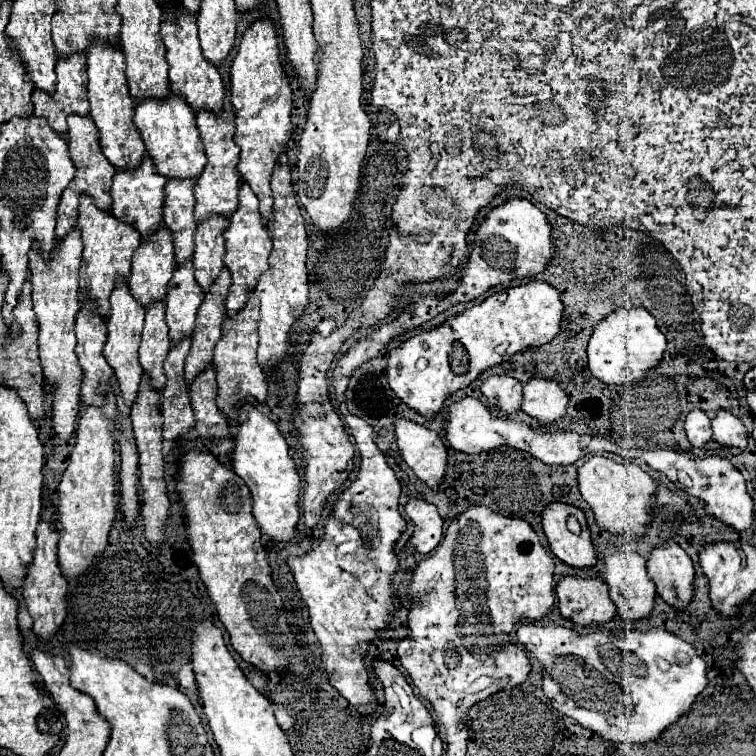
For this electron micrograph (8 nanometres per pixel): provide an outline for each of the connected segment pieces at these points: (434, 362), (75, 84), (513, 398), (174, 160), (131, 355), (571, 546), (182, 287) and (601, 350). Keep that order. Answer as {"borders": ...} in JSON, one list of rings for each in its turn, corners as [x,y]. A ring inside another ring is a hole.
{"borders":[[[[540,280],[510,288],[504,304],[498,302],[498,294],[492,294],[480,306],[472,306],[442,326],[420,332],[394,348],[388,356],[390,388],[408,408],[434,420],[446,398],[470,386],[484,370],[510,360],[526,348],[548,344],[560,332],[562,314],[564,304],[558,298],[558,290]]],[[[74,54],[68,60],[60,58],[58,64],[56,64],[56,74],[58,74],[58,84],[56,84],[54,96],[44,94],[42,90],[34,90],[32,104],[34,104],[34,116],[46,118],[48,126],[64,138],[68,134],[66,118],[70,114],[80,114],[80,116],[90,114],[90,104],[88,104],[88,98],[86,98],[86,56],[84,54]]],[[[490,376],[482,386],[482,394],[490,406],[500,410],[498,416],[510,416],[520,410],[522,384],[510,376]]],[[[170,94],[164,100],[152,100],[146,98],[138,102],[134,126],[138,128],[142,142],[146,146],[146,154],[152,158],[156,166],[156,174],[162,174],[166,178],[198,178],[204,172],[206,154],[204,144],[200,144],[200,136],[196,130],[196,116],[186,106],[180,96]]],[[[118,282],[118,286],[114,288],[112,296],[110,296],[110,316],[108,316],[108,340],[104,346],[104,358],[108,360],[108,364],[112,366],[120,390],[122,390],[122,398],[130,404],[134,404],[138,400],[138,384],[140,378],[144,374],[140,362],[138,362],[138,346],[140,346],[140,338],[142,338],[142,326],[144,326],[144,308],[132,298],[128,284],[126,282]]],[[[554,502],[552,506],[548,506],[548,510],[544,510],[542,526],[544,526],[544,534],[550,542],[550,550],[564,564],[578,568],[578,570],[596,566],[598,558],[596,558],[596,552],[594,552],[590,530],[586,526],[584,512],[580,508]],[[568,516],[574,516],[582,524],[580,536],[576,536],[568,530],[568,526],[566,526]]],[[[188,260],[174,270],[172,280],[168,282],[166,324],[170,328],[170,340],[174,344],[180,342],[180,338],[194,334],[194,320],[202,300],[204,294],[194,280],[192,260]]],[[[622,306],[594,328],[588,344],[588,366],[592,376],[604,384],[630,384],[642,380],[646,372],[656,368],[664,352],[666,336],[658,330],[650,312],[636,306]]]]}

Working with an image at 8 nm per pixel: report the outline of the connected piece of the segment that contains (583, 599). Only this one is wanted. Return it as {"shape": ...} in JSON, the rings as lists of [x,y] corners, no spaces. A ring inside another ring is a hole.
{"shape":[[[566,576],[556,586],[556,596],[562,616],[580,626],[602,624],[616,614],[616,606],[608,596],[608,586],[600,578]]]}

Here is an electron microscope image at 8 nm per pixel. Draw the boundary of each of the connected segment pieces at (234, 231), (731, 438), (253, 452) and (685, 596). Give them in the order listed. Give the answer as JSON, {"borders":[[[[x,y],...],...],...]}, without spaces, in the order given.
{"borders":[[[[248,184],[240,186],[240,198],[238,200],[240,200],[238,210],[230,218],[230,226],[224,232],[224,238],[226,238],[224,264],[232,274],[232,286],[230,286],[230,294],[228,294],[228,300],[226,300],[228,318],[236,318],[236,314],[246,306],[248,294],[256,288],[260,276],[270,268],[268,256],[272,252],[268,228],[262,224],[262,218],[260,218],[260,212],[258,212],[258,198],[256,198],[256,194],[252,194]]],[[[720,410],[720,414],[712,420],[712,430],[714,430],[714,442],[726,448],[738,448],[744,452],[748,448],[748,430],[744,428],[742,420],[732,416],[726,410]]],[[[244,404],[238,410],[238,436],[234,438],[232,470],[250,488],[254,498],[252,514],[260,524],[262,534],[272,542],[290,542],[298,532],[296,526],[300,520],[300,474],[278,426],[252,404]]],[[[668,540],[652,550],[648,560],[648,576],[654,580],[656,592],[666,604],[678,612],[688,608],[694,596],[694,566],[688,554],[674,540]]]]}

